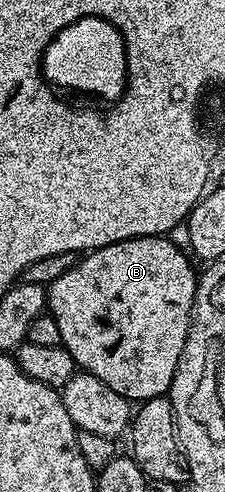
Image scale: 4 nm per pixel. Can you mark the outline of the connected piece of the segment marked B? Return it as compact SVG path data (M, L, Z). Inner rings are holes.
M166 235L161 237L133 237L127 241L113 241L111 245L91 249L85 255L79 256L75 260L74 266L68 271L64 271L64 275L60 275L46 289L49 316L56 319L56 323L60 327L61 346L71 353L75 366L81 372L91 373L96 379L102 380L112 391L118 392L120 396L131 403L141 403L153 397L169 394L170 384L176 375L176 367L180 363L180 355L184 351L184 343L188 339L190 317L194 313L194 296L198 290L199 274L196 269L194 273L193 263L195 264L188 256L187 250L172 243Z

